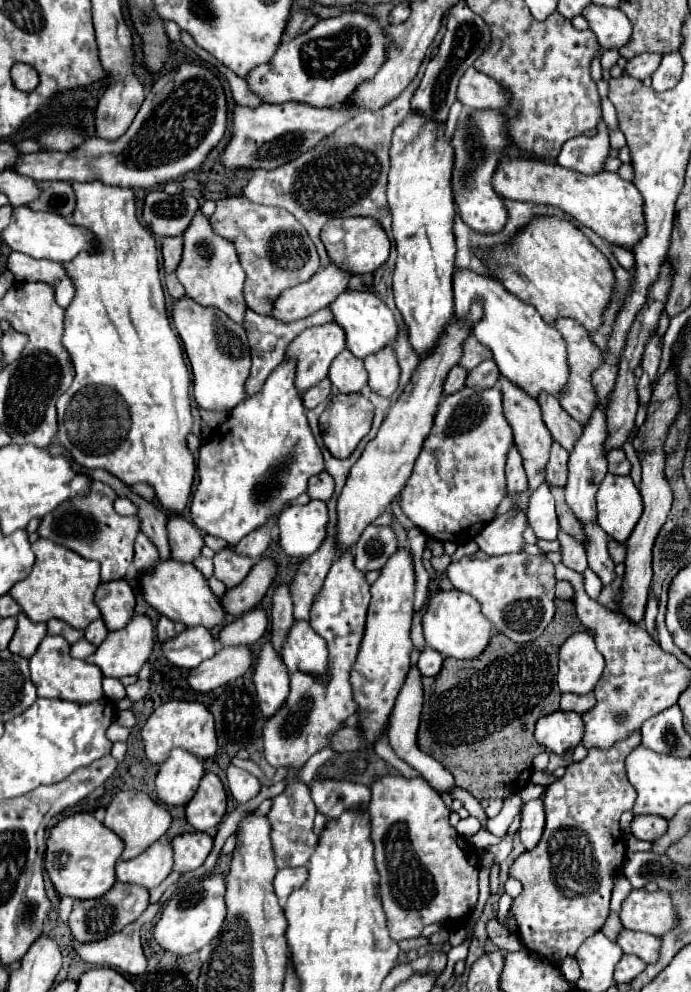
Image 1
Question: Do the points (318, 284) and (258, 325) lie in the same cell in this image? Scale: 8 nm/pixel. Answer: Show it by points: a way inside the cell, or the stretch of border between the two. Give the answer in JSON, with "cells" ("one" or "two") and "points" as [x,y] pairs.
{"cells":"two","points":[[271,316],[284,322],[291,322],[311,316],[313,313],[323,309],[323,307],[330,306]]}

